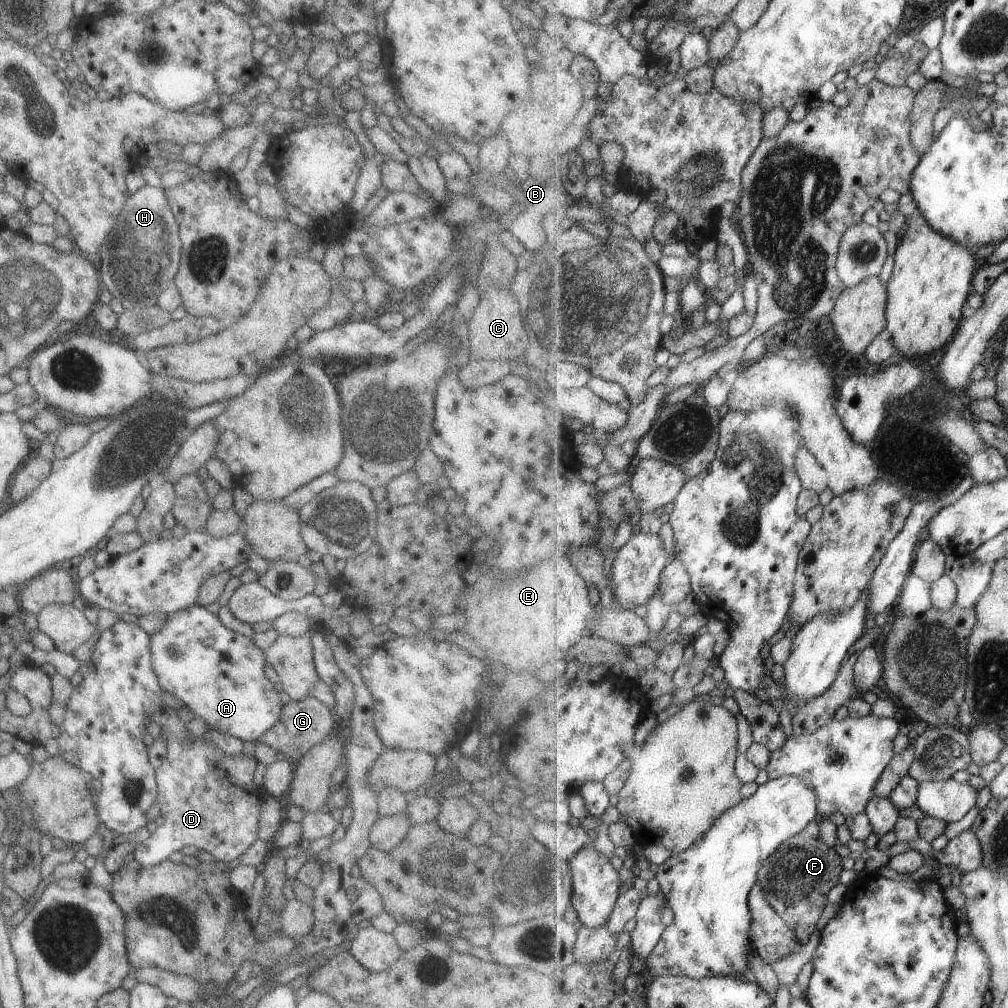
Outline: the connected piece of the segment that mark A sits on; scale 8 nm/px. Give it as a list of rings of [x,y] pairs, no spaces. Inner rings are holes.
[[[193,603],[170,613],[159,630],[150,634],[148,649],[150,663],[161,690],[181,700],[183,706],[187,706],[193,716],[202,720],[208,729],[224,732],[243,742],[253,742],[277,722],[282,705],[279,693],[263,673],[265,659],[262,650],[248,637],[223,627],[216,614],[208,612],[204,607]]]

